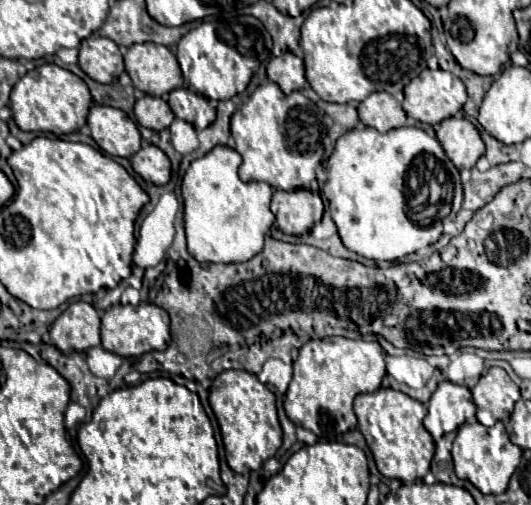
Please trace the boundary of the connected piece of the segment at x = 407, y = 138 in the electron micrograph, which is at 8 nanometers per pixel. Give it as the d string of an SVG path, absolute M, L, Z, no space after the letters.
M375 128L349 130L337 140L331 158L327 160L327 182L323 186L323 194L329 200L331 218L337 226L339 238L347 250L351 250L359 256L371 258L371 260L393 262L407 254L417 252L419 248L423 248L427 244L435 244L439 240L439 236L443 234L441 220L433 222L429 218L419 218L419 216L409 214L407 188L411 188L409 178L411 178L411 174L415 174L415 172L411 172L411 168L415 166L415 158L421 158L425 154L433 156L437 160L437 164L449 166L449 158L445 156L439 140L431 138L421 128L395 128L385 134L377 132Z

